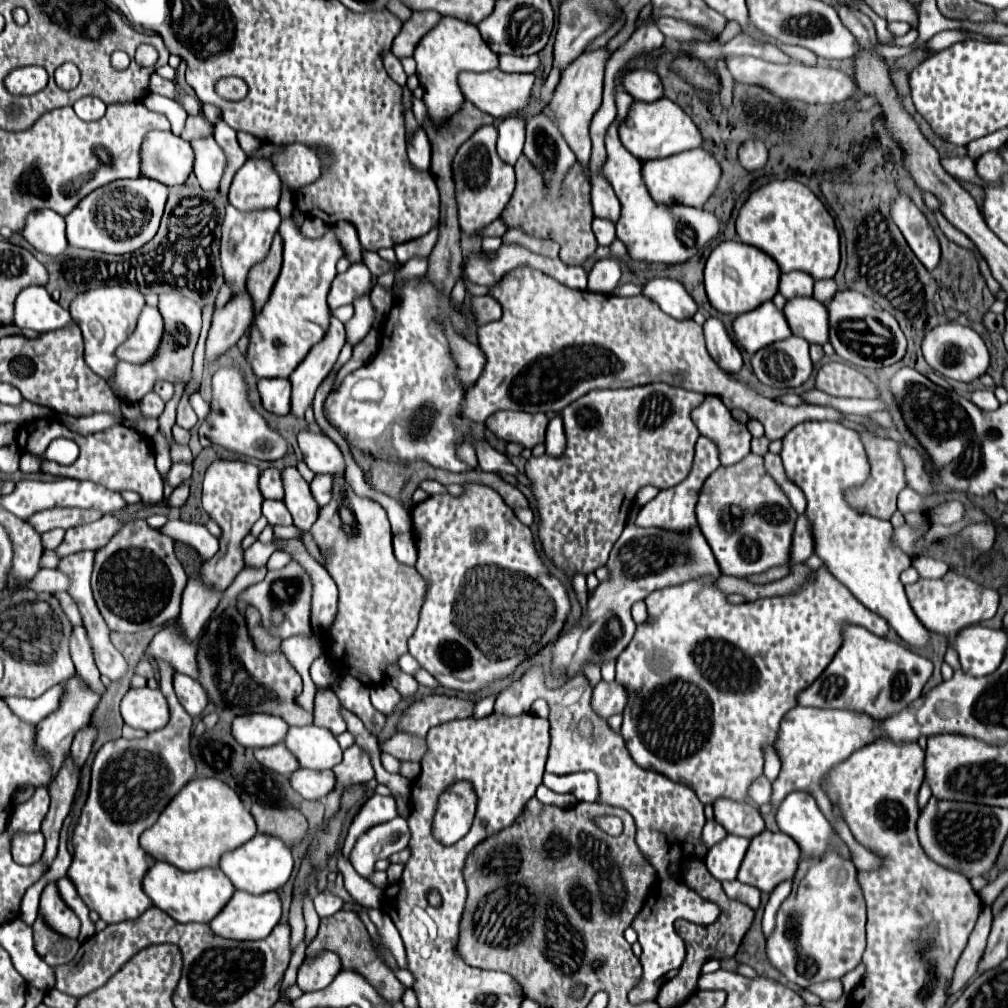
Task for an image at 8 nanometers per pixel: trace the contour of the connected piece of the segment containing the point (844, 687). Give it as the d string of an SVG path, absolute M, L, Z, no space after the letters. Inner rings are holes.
M846 623L842 625L842 647L826 671L814 681L814 685L798 695L798 705L820 709L850 709L868 713L874 719L886 719L918 699L930 675L932 661L886 637L878 637L864 627Z

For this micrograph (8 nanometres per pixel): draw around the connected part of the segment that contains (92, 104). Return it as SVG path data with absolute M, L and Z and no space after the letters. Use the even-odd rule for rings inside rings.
M82 97L80 101L74 103L74 111L84 121L96 121L96 119L104 117L106 105L98 97Z

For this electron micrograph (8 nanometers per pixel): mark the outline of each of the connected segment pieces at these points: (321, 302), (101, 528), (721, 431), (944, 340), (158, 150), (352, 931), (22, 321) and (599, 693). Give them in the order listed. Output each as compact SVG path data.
M294 211L294 215L284 219L278 229L284 239L282 271L276 279L276 285L272 287L272 297L254 317L254 323L250 327L246 361L250 363L258 379L290 377L290 373L306 357L310 347L324 337L330 317L326 295L336 277L338 259L346 257L346 251L342 249L332 229L328 229L328 233L320 239L302 237L300 229L294 223L294 217L298 213L300 211Z
M106 515L104 519L100 519L96 523L68 529L64 541L56 547L56 555L66 557L70 553L78 553L84 549L96 551L96 549L104 547L120 527L122 527L122 523L118 519Z
M708 395L700 407L692 411L700 435L710 437L720 453L722 465L734 465L750 453L750 439L746 425L738 423L728 407L716 395Z
M942 323L942 325L936 325L934 329L930 329L922 341L922 353L924 353L926 363L934 371L938 371L944 377L964 381L964 383L976 381L980 375L986 373L986 369L990 365L990 355L988 355L988 349L986 349L982 337L974 329L964 327L960 323Z
M152 131L140 147L140 175L164 185L182 185L192 173L194 155L188 141L172 131Z
M338 911L334 913L332 917L324 917L320 919L320 929L318 929L318 935L310 941L310 945L306 947L306 957L316 957L316 953L320 951L332 951L340 957L340 963L342 963L342 971L348 969L348 971L356 971L360 973L366 981L370 981L370 985L386 999L400 999L402 997L402 991L404 991L404 985L394 977L394 973L378 959L378 955L374 953L372 949L372 943L370 943L370 935L364 927L364 923L360 921L360 917L354 913L354 911Z
M36 285L20 291L14 311L14 321L20 329L28 327L38 333L60 329L72 321L70 313L62 309L44 287Z
M600 681L596 687L594 687L594 697L592 697L592 709L608 719L616 713L622 713L626 703L628 703L628 687L612 681L612 683L606 683L606 681Z

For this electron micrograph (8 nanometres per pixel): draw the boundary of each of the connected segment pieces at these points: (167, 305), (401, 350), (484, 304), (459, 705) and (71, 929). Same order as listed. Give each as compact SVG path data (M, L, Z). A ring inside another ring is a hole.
M176 291L162 293L158 297L158 309L160 309L160 315L164 319L164 337L160 341L156 357L152 357L144 365L134 365L134 363L118 361L116 373L112 375L112 385L120 393L120 397L124 397L124 399L128 399L132 403L138 403L146 393L154 389L156 381L184 383L184 395L182 395L182 399L178 403L176 419L178 419L180 427L192 429L196 425L198 417L196 417L192 405L188 405L190 395L186 393L186 389L188 389L188 385L192 381L192 355L194 355L194 349L196 349L196 343L198 343L198 335L200 335L200 329L202 329L202 311L200 311L200 307L194 301L184 299Z
M426 279L408 281L400 287L400 293L400 303L390 311L384 323L376 357L372 363L346 375L340 389L328 395L328 417L348 435L354 447L372 457L388 461L424 459L444 471L470 471L470 467L456 457L456 429L450 417L460 417L464 387L454 377L456 363L450 357L442 329L442 323L450 319L462 335L470 321L468 307L462 305L460 311L452 311L450 297L440 297L438 289Z
M490 295L472 297L470 299L470 309L472 309L472 315L478 321L478 325L486 325L490 321L496 321L502 315L500 303L496 303L496 299L492 299Z
M426 695L414 701L400 717L396 729L400 733L410 733L416 737L426 737L428 729L452 719L466 719L474 713L474 701L448 697L448 695Z
M50 883L42 891L38 913L44 913L44 921L48 921L48 925L52 925L52 929L56 929L56 933L64 933L64 937L72 937L72 939L78 937L80 919L60 899L54 883Z

